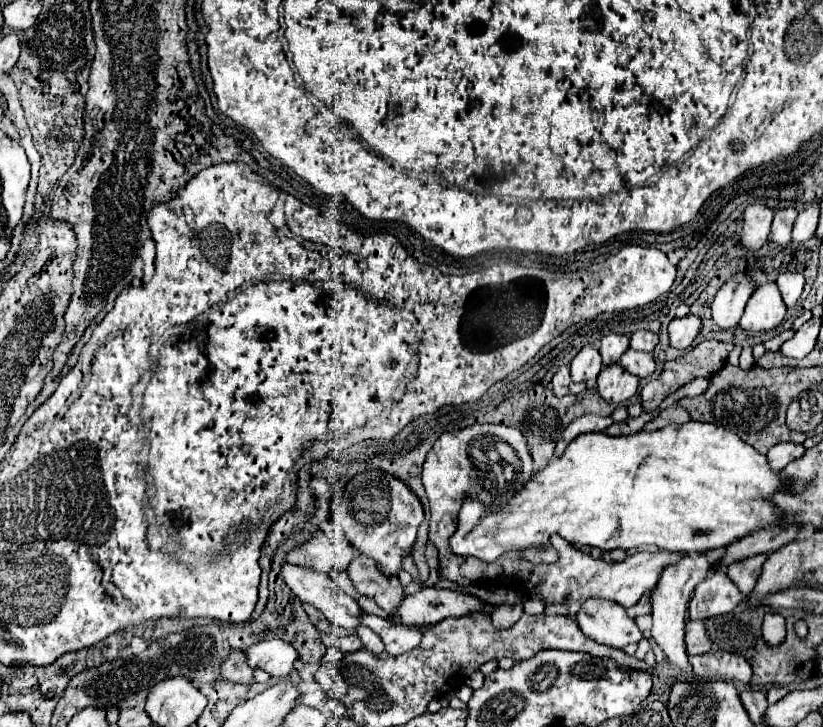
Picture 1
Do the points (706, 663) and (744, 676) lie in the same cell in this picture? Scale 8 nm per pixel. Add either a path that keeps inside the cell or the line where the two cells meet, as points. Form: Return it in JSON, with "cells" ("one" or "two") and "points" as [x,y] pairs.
{"cells":"one","points":[[725,669]]}

